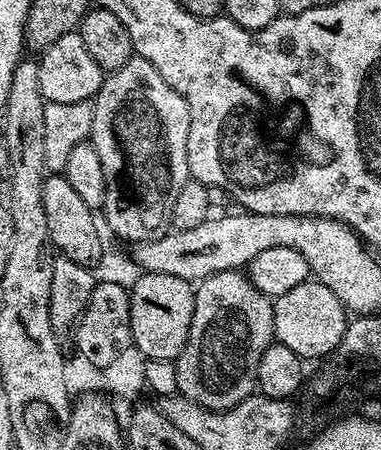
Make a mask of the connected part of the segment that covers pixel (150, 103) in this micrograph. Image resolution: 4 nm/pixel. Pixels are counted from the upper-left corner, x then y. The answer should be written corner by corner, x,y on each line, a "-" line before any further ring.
136,54
131,56
128,62
124,62
124,66
120,66
103,79
100,90
92,103
94,113
92,114
92,130
88,140
89,143
94,145
96,154
100,154
100,167
104,170
104,186
106,187
104,202
100,209
101,215
106,215
107,226
120,239
127,240
127,245
133,246
143,244
146,240
156,240
171,227
170,215
172,214
172,206
176,206
176,196
180,194
180,190
185,186
186,181
191,179
190,167
188,166
188,126
190,125
188,106
182,95
176,90
172,90
172,86
168,86
168,82
164,82
164,78
160,78
160,70
156,70
156,66
152,66
152,62
148,62

